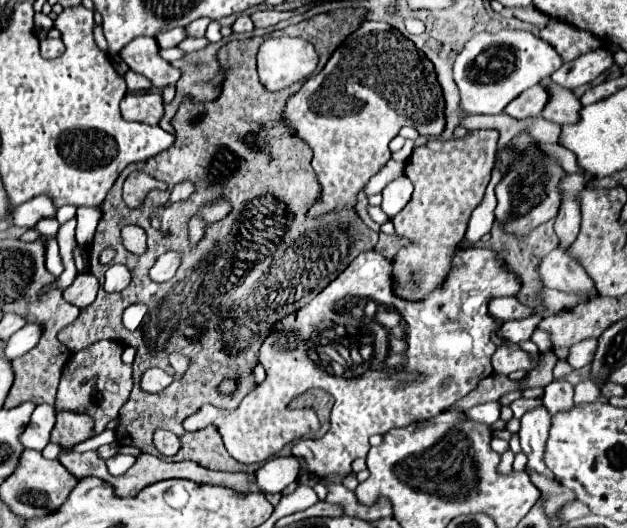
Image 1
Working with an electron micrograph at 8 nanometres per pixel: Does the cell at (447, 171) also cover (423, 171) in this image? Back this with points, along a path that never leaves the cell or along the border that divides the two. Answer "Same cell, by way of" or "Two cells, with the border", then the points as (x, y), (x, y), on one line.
Same cell, by way of (425, 172)

